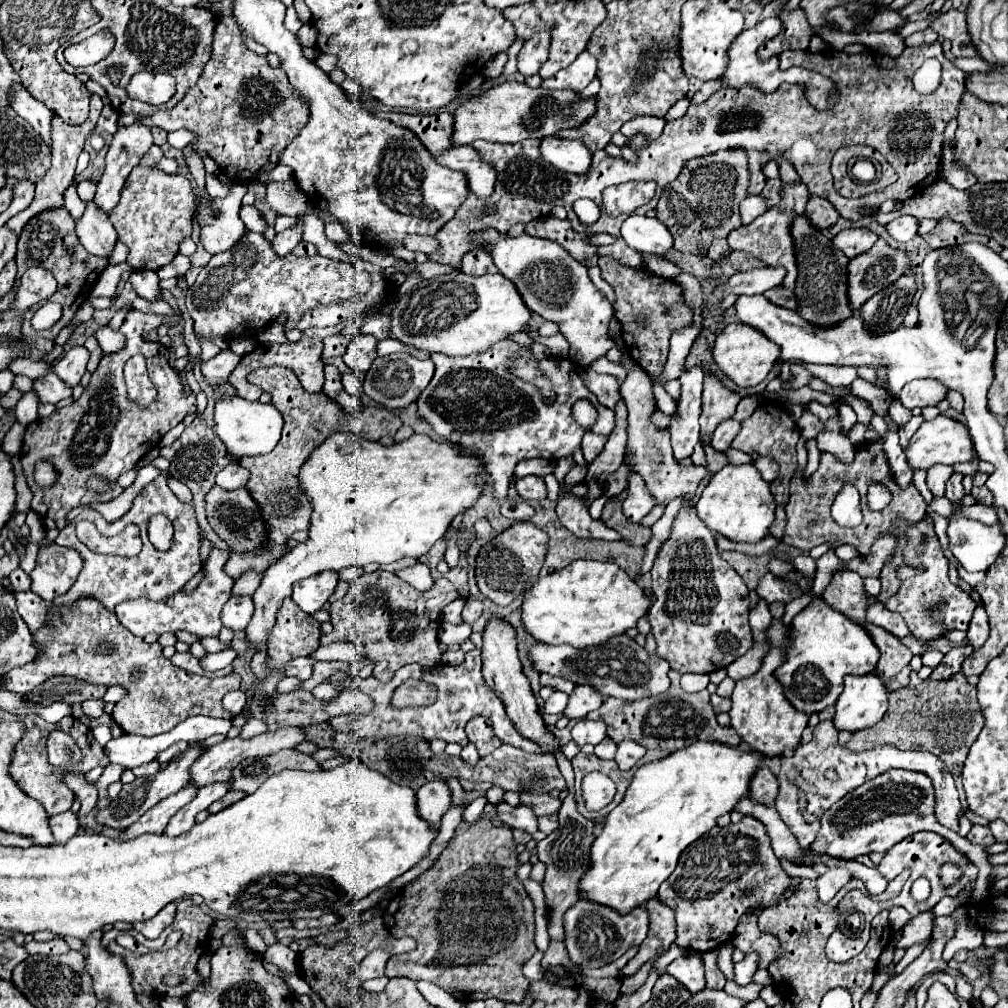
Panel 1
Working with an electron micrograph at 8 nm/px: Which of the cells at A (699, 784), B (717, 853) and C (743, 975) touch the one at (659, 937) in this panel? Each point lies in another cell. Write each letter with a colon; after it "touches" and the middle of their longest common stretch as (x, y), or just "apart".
A: touches (649, 899)
B: touches (673, 911)
C: apart

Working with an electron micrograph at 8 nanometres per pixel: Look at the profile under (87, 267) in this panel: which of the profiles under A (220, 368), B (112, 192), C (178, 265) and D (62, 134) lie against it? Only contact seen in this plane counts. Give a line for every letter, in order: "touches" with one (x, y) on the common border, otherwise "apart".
A: apart
B: apart
C: apart
D: touches (38, 213)

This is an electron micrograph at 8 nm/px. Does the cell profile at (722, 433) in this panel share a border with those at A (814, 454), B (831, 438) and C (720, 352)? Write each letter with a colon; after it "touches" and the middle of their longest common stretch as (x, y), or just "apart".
A: apart
B: apart
C: apart

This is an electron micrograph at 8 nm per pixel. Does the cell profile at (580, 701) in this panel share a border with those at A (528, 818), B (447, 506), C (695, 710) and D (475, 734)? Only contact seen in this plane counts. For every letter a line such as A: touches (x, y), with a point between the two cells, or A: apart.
A: apart
B: apart
C: touches (597, 708)
D: apart

